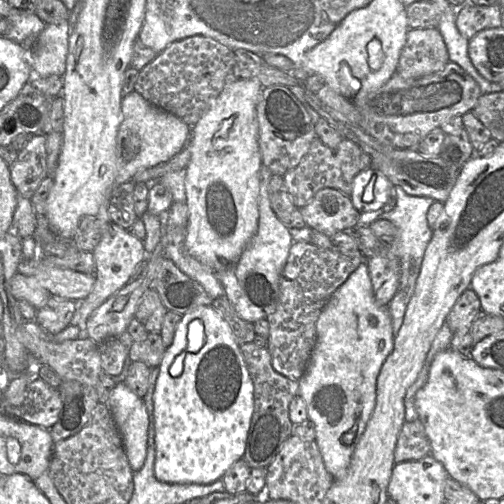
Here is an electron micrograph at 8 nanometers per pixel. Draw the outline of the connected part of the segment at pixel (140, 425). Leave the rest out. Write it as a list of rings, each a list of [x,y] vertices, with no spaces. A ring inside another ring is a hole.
[[[119,382],[107,405],[122,436],[131,469],[137,472],[147,456],[149,417],[145,403],[124,382]]]

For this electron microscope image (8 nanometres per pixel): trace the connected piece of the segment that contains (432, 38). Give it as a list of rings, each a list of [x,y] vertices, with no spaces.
[[[410,28],[396,73],[403,78],[418,78],[441,70],[449,61],[445,42],[437,28]]]

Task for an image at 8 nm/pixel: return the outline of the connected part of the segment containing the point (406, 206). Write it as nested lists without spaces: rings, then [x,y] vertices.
[[[395,186],[395,198],[396,205],[392,211],[383,213],[383,208],[381,208],[377,211],[362,212],[359,218],[359,224],[370,225],[377,219],[387,219],[398,230],[395,240],[387,246],[385,253],[385,255],[394,255],[399,261],[399,286],[394,297],[387,304],[387,309],[392,320],[393,332],[396,336],[403,323],[407,305],[414,293],[425,250],[433,236],[433,230],[427,221],[427,212],[435,200],[430,197],[409,195],[399,186]]]

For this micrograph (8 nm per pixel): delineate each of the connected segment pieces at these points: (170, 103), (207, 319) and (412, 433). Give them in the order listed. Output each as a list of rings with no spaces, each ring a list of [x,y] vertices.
[[[205,36],[173,42],[144,66],[134,91],[150,104],[165,110],[192,127],[216,100],[226,83],[234,78],[233,49]]]
[[[212,305],[200,306],[197,309],[182,315],[179,321],[172,344],[166,348],[162,362],[159,365],[159,374],[153,394],[154,421],[155,421],[155,477],[164,483],[170,484],[210,484],[222,479],[227,470],[238,460],[243,459],[254,412],[254,384],[245,363],[241,347],[237,343],[229,324]]]
[[[405,422],[396,443],[395,463],[420,460],[427,455],[431,455],[431,444],[422,422]]]

